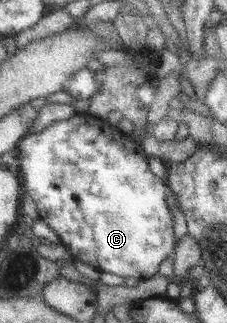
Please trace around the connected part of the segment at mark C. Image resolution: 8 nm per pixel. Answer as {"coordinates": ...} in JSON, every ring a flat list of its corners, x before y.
{"coordinates":[[84,107,78,113,67,120,52,123,39,133,28,133,17,144,18,171,24,176,24,187,36,202,39,219,45,221,48,227,61,240,61,247,71,253,73,260,90,265,98,272,111,273,122,278,134,277,136,280,148,280,159,273,159,266,174,252,175,234,173,229,172,215,168,208,166,196,169,185,164,179,156,177,149,168,152,160,144,153,141,144,136,143,130,134,124,133,118,126,110,124,106,118,94,116,86,111]]}

